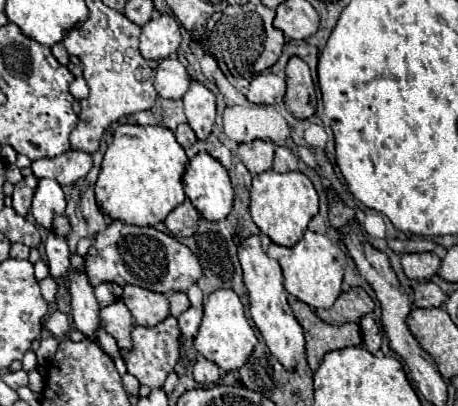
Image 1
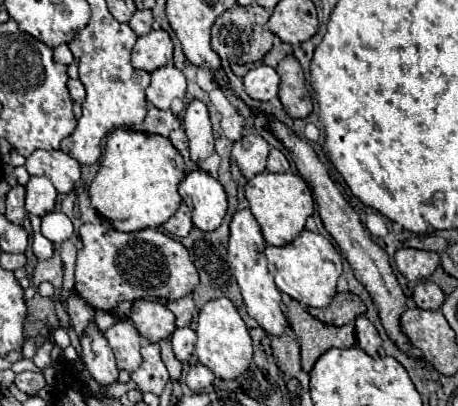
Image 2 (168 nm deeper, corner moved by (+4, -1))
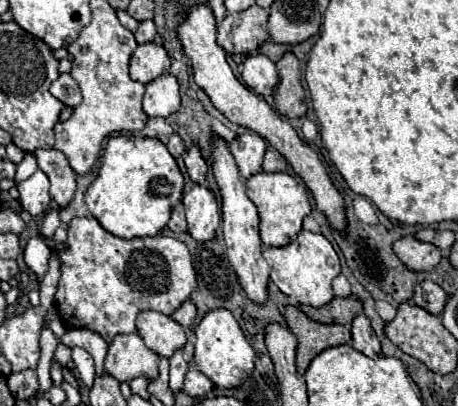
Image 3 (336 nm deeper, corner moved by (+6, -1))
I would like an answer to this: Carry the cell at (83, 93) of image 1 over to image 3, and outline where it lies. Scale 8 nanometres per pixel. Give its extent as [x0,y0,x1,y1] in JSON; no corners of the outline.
[49,73,81,107]

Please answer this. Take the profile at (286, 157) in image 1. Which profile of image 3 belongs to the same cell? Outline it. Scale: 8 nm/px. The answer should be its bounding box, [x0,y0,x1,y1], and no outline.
[263,147,287,173]

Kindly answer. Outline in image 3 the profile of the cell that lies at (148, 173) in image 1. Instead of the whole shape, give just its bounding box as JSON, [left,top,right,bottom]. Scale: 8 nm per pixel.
[85,135,183,237]

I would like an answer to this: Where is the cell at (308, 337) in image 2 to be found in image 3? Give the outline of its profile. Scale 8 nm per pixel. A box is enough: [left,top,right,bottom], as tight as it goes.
[287,305,351,375]

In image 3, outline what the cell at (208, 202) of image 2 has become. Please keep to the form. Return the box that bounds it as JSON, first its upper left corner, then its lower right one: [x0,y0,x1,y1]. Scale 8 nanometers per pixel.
[183,185,219,243]

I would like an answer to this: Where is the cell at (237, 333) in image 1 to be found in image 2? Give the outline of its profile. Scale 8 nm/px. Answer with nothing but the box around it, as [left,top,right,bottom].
[195,297,253,379]

